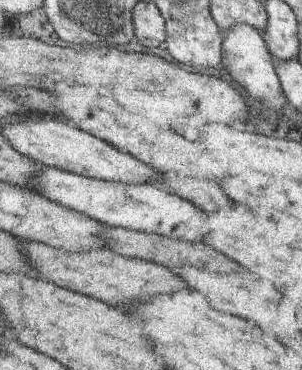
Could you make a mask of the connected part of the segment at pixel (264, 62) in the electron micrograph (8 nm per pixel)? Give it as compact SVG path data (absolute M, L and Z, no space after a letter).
M232 24L231 28L225 29L224 53L221 57L221 66L231 77L232 82L237 83L239 88L243 88L251 99L256 99L261 105L262 115L268 125L273 127L275 123L281 123L279 117L283 119L286 99L281 93L280 80L275 70L275 60L268 52L263 35L253 26L243 24Z

